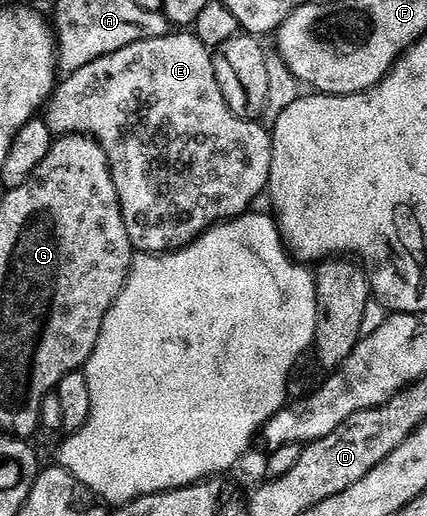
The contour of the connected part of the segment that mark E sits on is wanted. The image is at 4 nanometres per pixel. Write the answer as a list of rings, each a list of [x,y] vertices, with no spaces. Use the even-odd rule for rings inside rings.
[[[179,30],[174,34],[145,42],[133,42],[133,46],[125,46],[125,50],[117,50],[97,62],[89,62],[89,66],[83,66],[81,70],[64,75],[56,83],[51,99],[47,101],[45,111],[41,116],[56,137],[90,136],[101,146],[101,150],[105,150],[105,158],[111,167],[113,186],[117,186],[117,198],[121,206],[121,214],[125,218],[125,230],[129,230],[131,246],[136,253],[172,253],[187,247],[198,236],[202,236],[207,229],[228,220],[234,220],[236,216],[244,215],[254,205],[251,203],[262,192],[264,195],[268,191],[271,182],[271,167],[273,166],[271,132],[263,129],[262,123],[242,120],[233,114],[233,110],[229,110],[225,102],[225,94],[221,94],[221,86],[217,82],[212,49],[204,46],[190,31]]]

